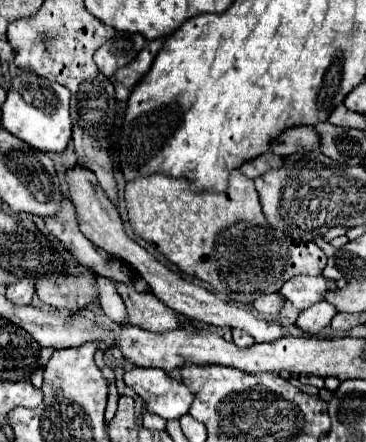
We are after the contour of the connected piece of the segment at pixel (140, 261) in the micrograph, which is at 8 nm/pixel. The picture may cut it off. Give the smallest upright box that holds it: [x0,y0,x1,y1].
[66,165,284,343]

